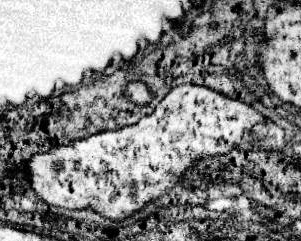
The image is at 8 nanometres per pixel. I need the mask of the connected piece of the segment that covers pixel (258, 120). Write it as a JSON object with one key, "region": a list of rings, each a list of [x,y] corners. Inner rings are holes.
{"region":[[[185,84],[173,88],[159,104],[157,108],[141,118],[135,126],[127,126],[113,132],[101,132],[95,136],[87,136],[81,140],[75,140],[71,146],[55,146],[53,150],[45,154],[35,154],[29,162],[29,174],[31,174],[31,186],[33,190],[47,202],[59,208],[93,208],[99,214],[121,220],[135,210],[139,210],[145,202],[159,198],[163,192],[171,190],[171,186],[177,182],[177,178],[197,160],[203,156],[219,156],[227,154],[233,148],[239,150],[281,150],[285,146],[283,128],[279,128],[273,120],[265,118],[261,112],[257,112],[253,106],[229,98],[213,88],[197,86],[197,84]]]}

